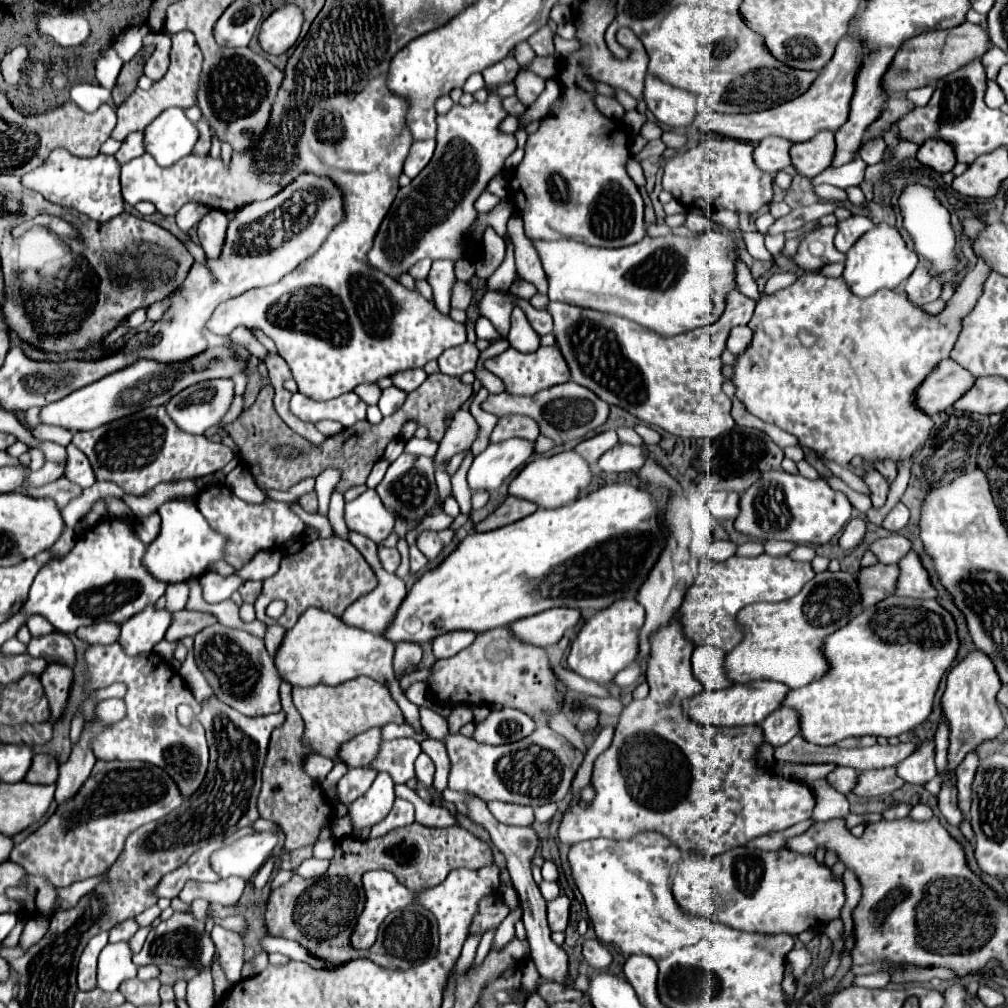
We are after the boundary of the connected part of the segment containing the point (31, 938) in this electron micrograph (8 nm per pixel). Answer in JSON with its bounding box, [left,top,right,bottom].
[19,917,49,949]

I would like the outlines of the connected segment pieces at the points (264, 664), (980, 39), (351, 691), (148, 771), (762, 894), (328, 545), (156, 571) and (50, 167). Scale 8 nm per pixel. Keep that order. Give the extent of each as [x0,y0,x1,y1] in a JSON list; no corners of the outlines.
[[193,625,282,717],[881,21,991,95],[293,677,405,761],[9,761,181,889],[671,847,845,937],[255,537,377,629],[145,501,225,583],[23,149,123,221]]

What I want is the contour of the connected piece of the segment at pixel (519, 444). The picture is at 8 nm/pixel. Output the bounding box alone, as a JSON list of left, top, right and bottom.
[467,437,535,489]

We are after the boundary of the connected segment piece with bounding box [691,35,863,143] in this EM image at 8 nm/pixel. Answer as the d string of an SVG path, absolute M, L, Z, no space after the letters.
M845 35L837 43L837 49L831 61L825 65L825 69L821 69L819 77L813 81L809 91L803 93L801 97L787 101L785 105L777 105L773 109L765 109L757 113L727 115L727 113L715 113L707 109L707 111L697 113L691 127L703 133L717 133L723 137L733 137L733 139L751 141L751 143L759 143L761 139L769 135L779 135L793 143L799 143L799 141L807 141L815 137L823 129L837 131L847 121L847 115L849 115L849 101L855 91L853 85L855 85L855 73L859 71L859 65L861 65L861 55L863 55L863 49L859 41L853 35L849 37Z

